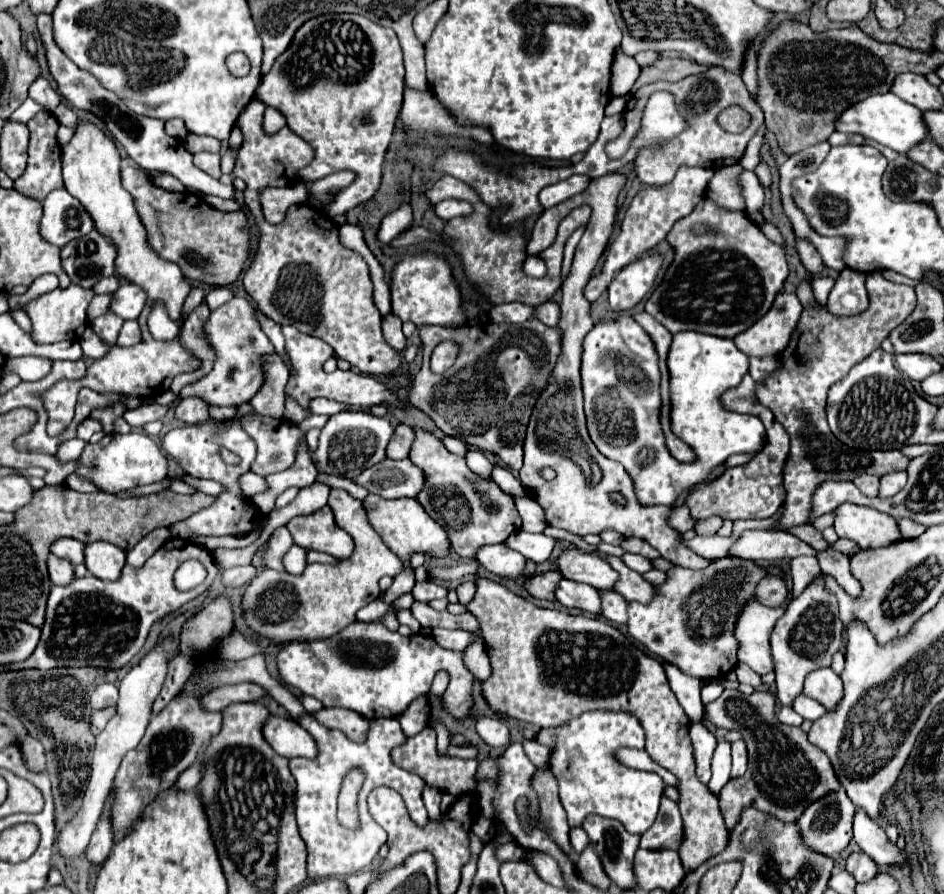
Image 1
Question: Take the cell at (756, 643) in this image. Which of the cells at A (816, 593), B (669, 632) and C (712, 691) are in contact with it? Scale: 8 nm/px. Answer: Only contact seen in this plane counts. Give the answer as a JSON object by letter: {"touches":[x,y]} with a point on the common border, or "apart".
{"A":{"touches":[771,636]},"B":{"touches":[735,627]},"C":"apart"}

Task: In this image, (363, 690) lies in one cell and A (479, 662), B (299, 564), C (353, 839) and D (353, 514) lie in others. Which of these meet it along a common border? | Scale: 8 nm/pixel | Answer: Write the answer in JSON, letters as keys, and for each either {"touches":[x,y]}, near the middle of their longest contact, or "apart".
{"A":{"touches":[465,665]},"B":"apart","C":{"touches":[382,717]},"D":{"touches":[327,638]}}

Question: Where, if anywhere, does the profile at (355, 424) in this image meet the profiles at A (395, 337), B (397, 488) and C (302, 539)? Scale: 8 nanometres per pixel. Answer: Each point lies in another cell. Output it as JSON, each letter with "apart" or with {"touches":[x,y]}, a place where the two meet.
{"A":"apart","B":{"touches":[369,468]},"C":"apart"}

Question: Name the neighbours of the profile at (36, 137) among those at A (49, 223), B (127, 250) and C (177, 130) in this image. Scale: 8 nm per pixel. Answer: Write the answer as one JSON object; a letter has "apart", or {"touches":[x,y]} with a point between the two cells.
{"A":{"touches":[51,191]},"B":{"touches":[62,167]},"C":"apart"}

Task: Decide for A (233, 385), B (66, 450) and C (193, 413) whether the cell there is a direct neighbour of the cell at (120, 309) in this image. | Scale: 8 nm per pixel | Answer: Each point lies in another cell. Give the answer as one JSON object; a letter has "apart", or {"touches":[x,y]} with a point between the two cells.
{"A":"apart","B":"apart","C":"apart"}

